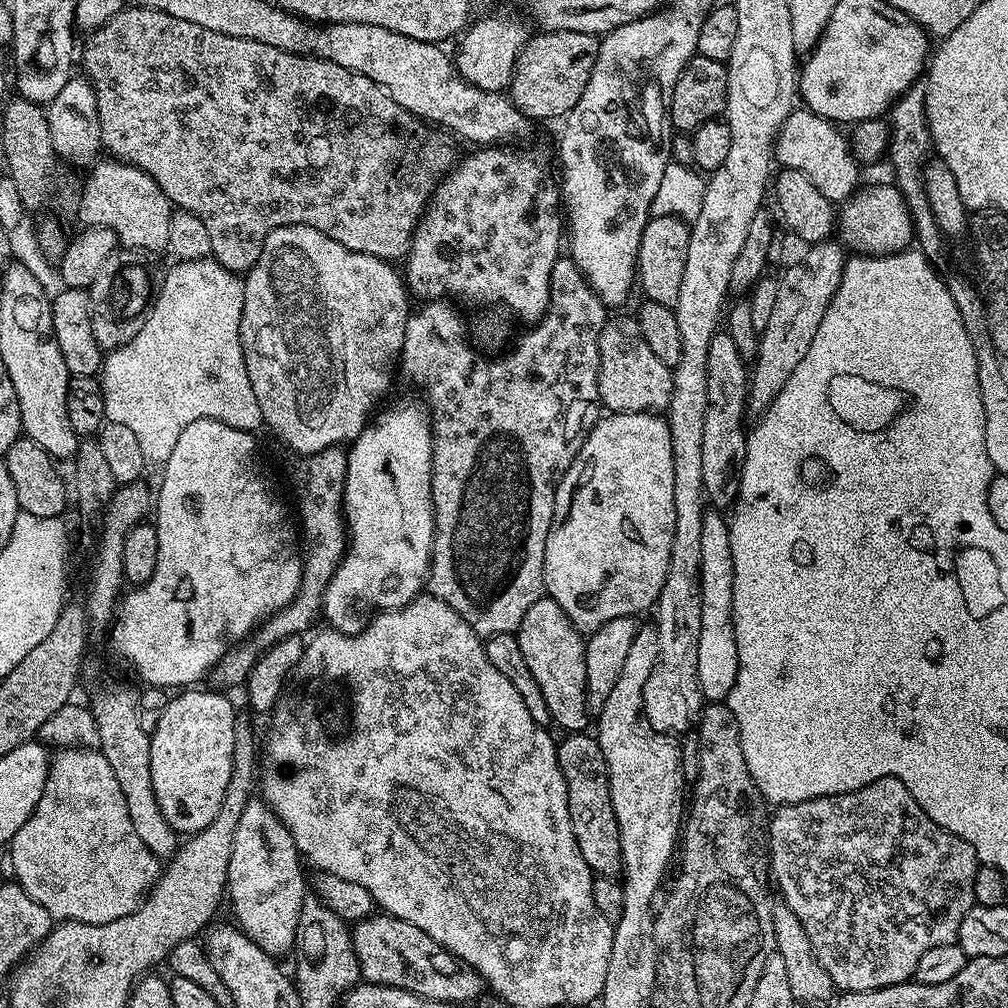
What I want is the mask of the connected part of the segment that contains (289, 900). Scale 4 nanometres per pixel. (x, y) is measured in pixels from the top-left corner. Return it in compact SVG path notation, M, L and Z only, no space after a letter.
M253 798L242 810L242 819L238 822L238 831L234 834L234 850L230 850L230 866L228 867L227 899L232 900L232 912L236 915L235 923L240 931L253 940L266 954L281 958L296 947L296 931L298 918L302 914L302 902L306 895L306 876L300 851L296 849L290 830L278 818L269 804L263 799Z

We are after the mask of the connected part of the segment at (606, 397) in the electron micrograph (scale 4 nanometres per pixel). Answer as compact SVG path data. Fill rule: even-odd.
M609 319L598 342L598 394L600 403L609 413L663 413L672 397L672 369L654 355L635 319Z

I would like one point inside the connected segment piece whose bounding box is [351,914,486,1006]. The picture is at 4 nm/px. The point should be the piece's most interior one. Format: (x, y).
(391, 952)

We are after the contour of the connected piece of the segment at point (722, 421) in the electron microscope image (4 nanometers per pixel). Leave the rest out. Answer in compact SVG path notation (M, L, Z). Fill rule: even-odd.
M727 330L717 331L710 342L710 350L706 354L706 422L702 429L702 482L707 503L716 510L728 510L736 503L736 495L740 489L740 468L746 458L748 432L744 428L746 421L746 401L750 387L750 372L746 362L738 354L734 346L734 338L730 338Z

